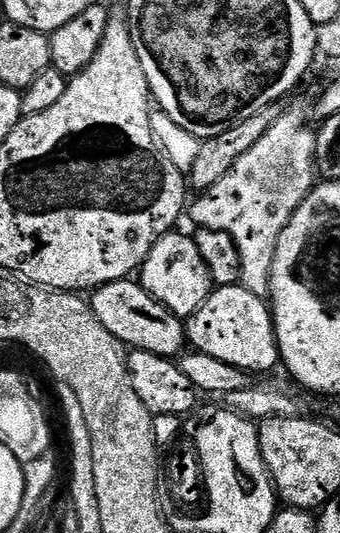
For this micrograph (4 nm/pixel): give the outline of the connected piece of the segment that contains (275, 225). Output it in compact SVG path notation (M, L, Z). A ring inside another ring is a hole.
M282 111L271 130L215 186L188 205L187 216L197 223L198 229L219 230L233 239L239 250L239 284L251 294L269 296L273 259L279 251L277 243L287 232L293 214L302 211L301 203L308 198L313 183L319 180L316 145L317 133L312 127L305 128L304 114Z

